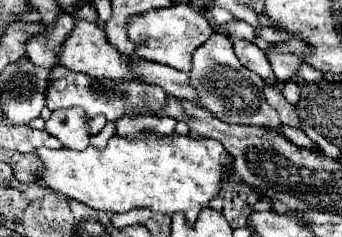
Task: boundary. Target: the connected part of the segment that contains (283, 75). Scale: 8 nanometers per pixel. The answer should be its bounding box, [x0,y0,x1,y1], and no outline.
[268,39,312,81]

